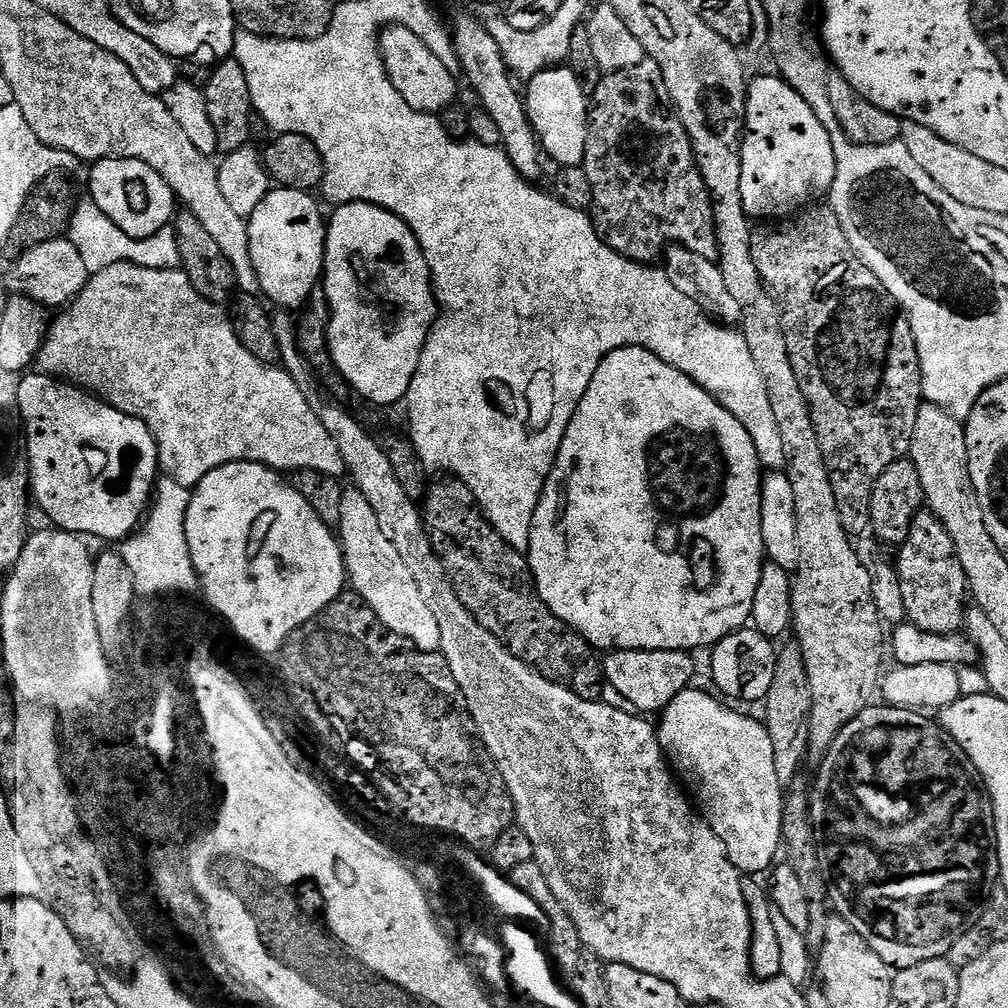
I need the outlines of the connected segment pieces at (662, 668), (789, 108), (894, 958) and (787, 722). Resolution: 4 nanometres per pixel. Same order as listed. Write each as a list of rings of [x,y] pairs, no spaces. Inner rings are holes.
[[[609,651],[602,660],[602,676],[639,713],[659,713],[693,683],[693,655],[682,651]]]
[[[779,75],[760,76],[748,85],[746,98],[744,134],[741,142],[741,194],[745,214],[756,222],[772,222],[777,218],[788,218],[800,203],[811,205],[820,195],[831,193],[836,177],[836,146],[834,136],[824,132],[823,119],[813,115],[812,107],[804,101],[803,95]]]
[[[869,706],[862,710],[862,714],[858,714],[854,719],[847,724],[844,729],[836,735],[834,742],[830,746],[830,750],[825,754],[823,762],[818,765],[820,772],[816,776],[816,784],[811,785],[811,821],[814,824],[814,834],[816,836],[818,858],[821,866],[824,868],[824,878],[828,887],[828,900],[837,917],[847,917],[848,927],[868,944],[869,949],[875,952],[878,958],[882,959],[885,964],[894,970],[902,968],[909,968],[917,965],[918,962],[929,961],[930,958],[947,957],[949,950],[952,949],[953,942],[961,932],[964,932],[968,923],[973,917],[974,904],[978,900],[980,891],[984,888],[984,867],[988,864],[988,856],[990,860],[990,853],[994,848],[994,833],[996,831],[996,819],[994,818],[994,810],[992,809],[992,800],[988,796],[988,790],[984,787],[984,781],[980,779],[980,771],[974,766],[974,762],[970,762],[970,758],[962,750],[962,746],[958,746],[958,742],[954,742],[954,738],[948,731],[939,723],[936,724],[932,720],[927,720],[927,715],[921,714],[919,711],[911,708],[899,708],[891,706],[883,706],[884,708],[876,708],[877,706]]]
[[[789,642],[784,649],[781,647],[777,651],[774,682],[770,682],[770,690],[762,707],[762,720],[774,746],[774,771],[778,773],[780,785],[788,786],[798,776],[800,763],[805,763],[808,754],[808,715],[812,709],[810,682],[799,644]]]

